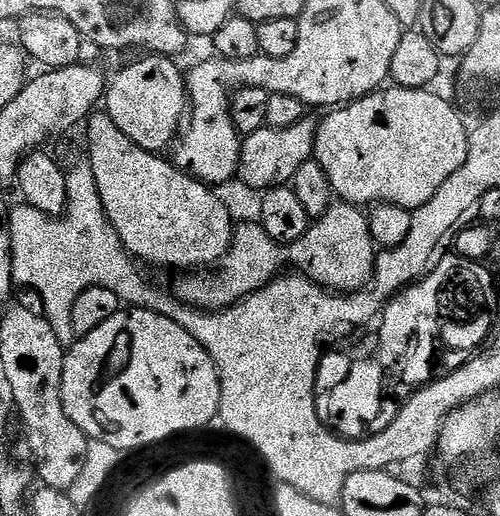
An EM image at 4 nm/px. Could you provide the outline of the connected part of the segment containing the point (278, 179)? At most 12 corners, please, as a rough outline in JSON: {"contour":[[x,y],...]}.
{"contour":[[318,123],[243,136],[238,179],[290,185],[314,157]]}

